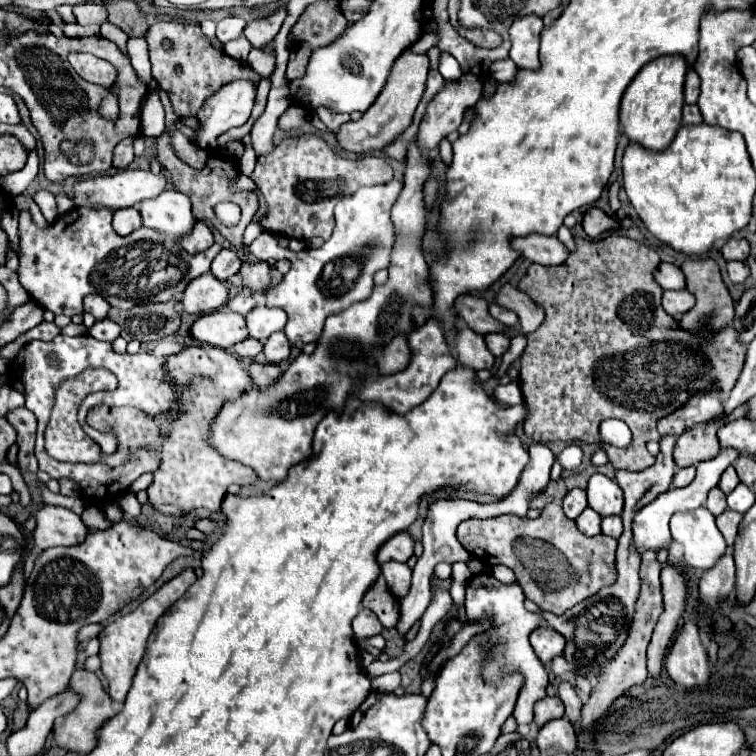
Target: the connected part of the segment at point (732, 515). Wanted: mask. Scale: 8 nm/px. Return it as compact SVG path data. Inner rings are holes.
M725 509L725 511L717 517L717 527L719 527L719 531L723 533L723 537L725 537L725 541L727 541L729 547L733 545L733 541L735 541L735 537L737 537L737 527L739 527L741 519L743 519L743 515L737 513L737 511L731 511L731 509Z

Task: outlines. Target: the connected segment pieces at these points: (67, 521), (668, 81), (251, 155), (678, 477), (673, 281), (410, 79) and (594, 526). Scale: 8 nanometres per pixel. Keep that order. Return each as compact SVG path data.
M43 505L37 511L37 527L33 533L33 548L23 560L25 585L33 571L36 555L49 547L79 545L87 537L87 527L81 517L65 507Z
M669 55L653 59L637 73L637 77L631 81L621 101L621 127L631 141L637 141L651 151L663 151L673 141L681 125L681 111L685 103L683 85L687 69L689 65L685 57Z
M247 134L244 136L241 140L243 145L245 145L244 153L241 156L241 158L238 160L239 163L239 170L241 173L244 175L251 175L253 172L253 169L255 168L256 165L256 153L254 152L253 148L250 146L251 145L251 140L250 140L250 134Z
M685 467L679 469L673 477L673 487L687 487L695 479L695 467Z
M661 263L655 271L655 281L663 287L663 289L671 289L671 291L679 291L685 289L685 275L683 271L673 265L673 263Z
M407 49L393 63L393 69L387 77L383 91L379 93L375 103L363 113L363 117L359 121L349 121L349 123L341 125L341 131L337 133L339 145L351 153L367 153L367 151L383 149L387 143L391 143L401 131L405 131L411 125L413 113L425 91L427 73L429 73L429 57Z
M585 509L579 517L577 517L577 527L581 533L593 537L593 535L599 535L601 533L601 517L597 517L597 513L593 513L593 509Z

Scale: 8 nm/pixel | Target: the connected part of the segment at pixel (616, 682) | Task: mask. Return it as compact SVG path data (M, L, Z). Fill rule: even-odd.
M641 553L641 569L639 569L639 573L641 573L641 593L639 593L637 605L635 605L635 615L633 615L633 621L631 621L631 631L629 631L629 637L625 639L625 645L603 667L599 679L597 679L597 685L591 691L589 701L583 705L581 719L579 719L579 723L583 727L589 727L589 725L593 725L593 721L603 717L607 713L607 709L611 707L611 703L619 695L623 695L623 691L627 691L633 685L641 685L647 679L647 645L651 641L653 627L655 627L655 623L657 623L657 619L659 619L661 611L663 611L659 571L661 571L661 563L657 561L657 555L655 553Z

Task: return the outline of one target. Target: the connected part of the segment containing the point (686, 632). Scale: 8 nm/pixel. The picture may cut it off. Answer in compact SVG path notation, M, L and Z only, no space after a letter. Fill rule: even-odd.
M685 621L665 657L669 677L685 687L705 685L709 679L707 651L701 645L695 621Z

